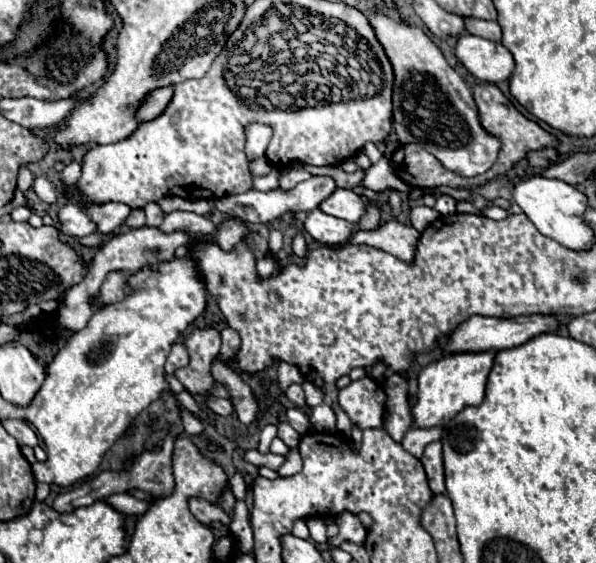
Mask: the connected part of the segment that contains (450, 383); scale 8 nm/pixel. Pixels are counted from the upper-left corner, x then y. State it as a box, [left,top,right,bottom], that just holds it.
[412,351,496,427]

